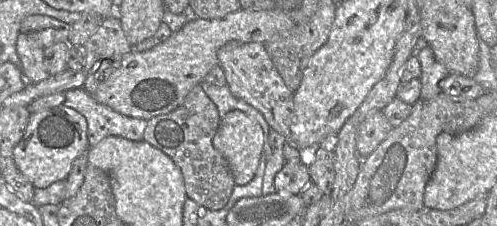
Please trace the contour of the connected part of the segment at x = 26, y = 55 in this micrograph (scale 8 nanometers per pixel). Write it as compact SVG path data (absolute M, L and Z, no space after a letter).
M21 33L16 41L16 51L22 65L22 73L30 84L49 78L45 66L45 47L29 35Z

